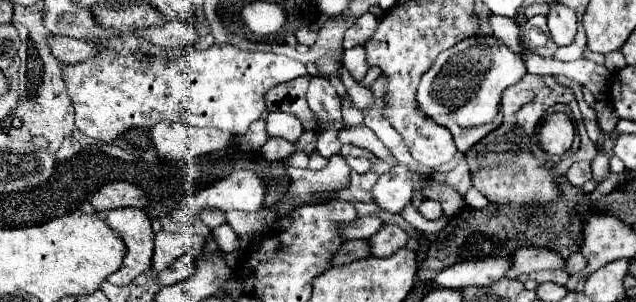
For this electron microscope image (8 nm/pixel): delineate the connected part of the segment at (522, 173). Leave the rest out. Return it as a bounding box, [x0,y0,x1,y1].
[465,74,577,206]

